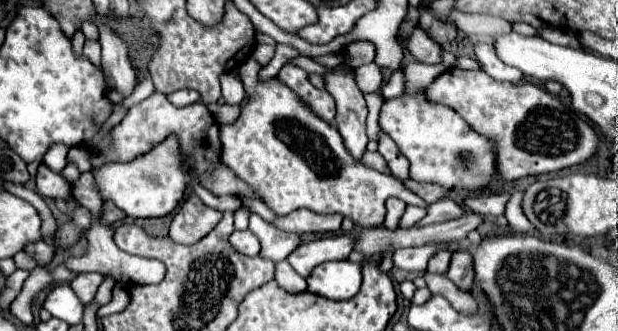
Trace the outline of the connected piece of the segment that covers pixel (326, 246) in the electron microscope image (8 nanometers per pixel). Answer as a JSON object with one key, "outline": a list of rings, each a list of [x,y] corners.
{"outline":[[[337,232],[333,236],[301,244],[287,256],[287,262],[293,266],[297,274],[305,278],[307,272],[311,272],[317,264],[323,264],[327,260],[345,260],[351,254],[355,242],[357,242],[355,232],[353,234]]]}

